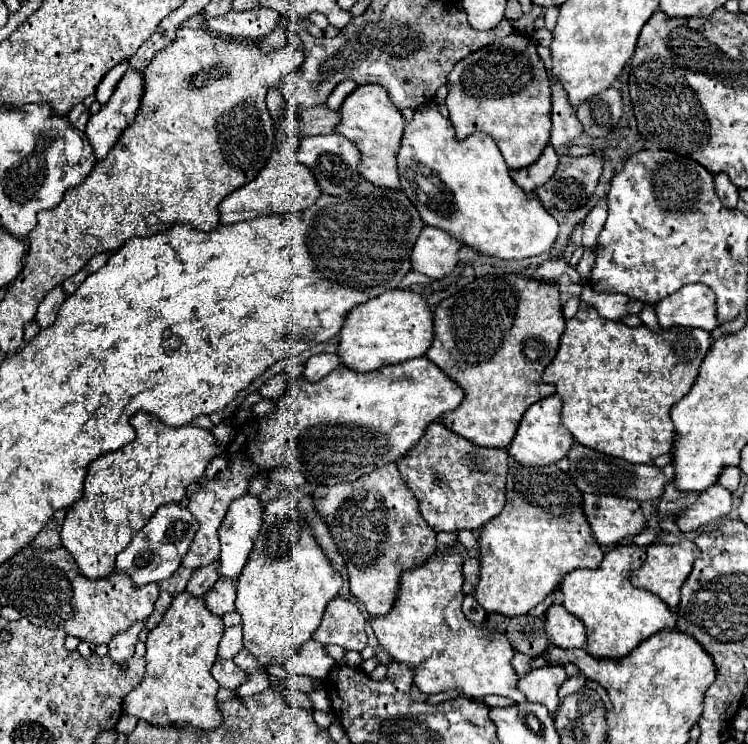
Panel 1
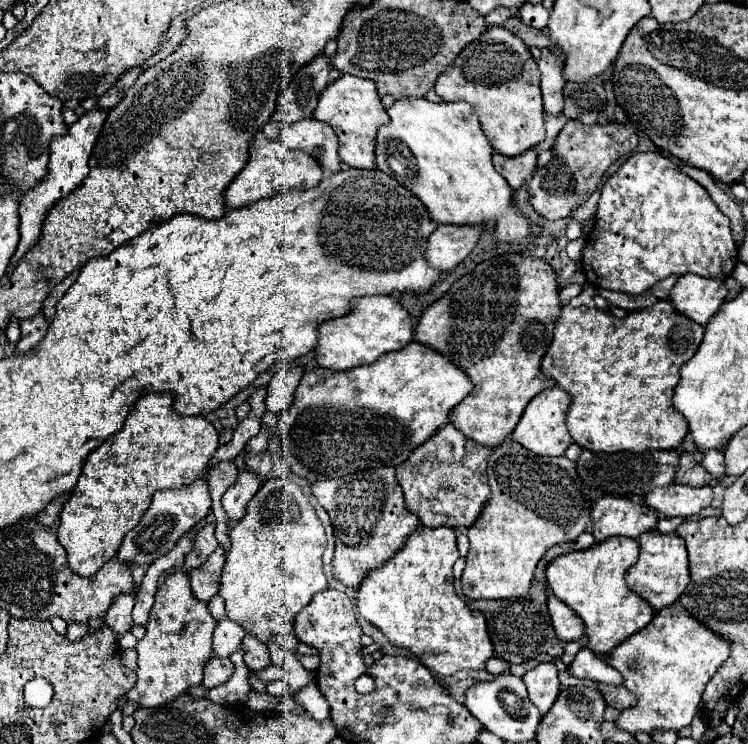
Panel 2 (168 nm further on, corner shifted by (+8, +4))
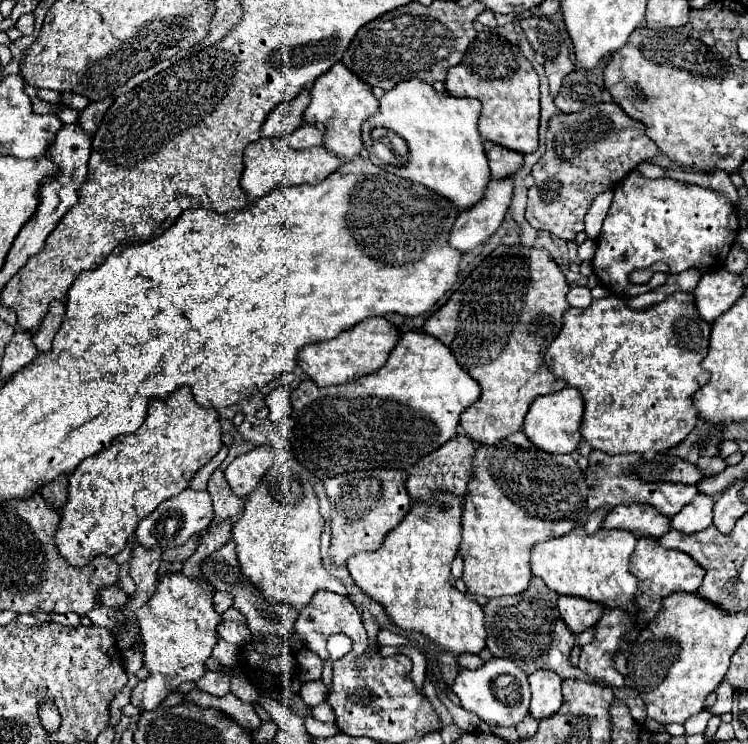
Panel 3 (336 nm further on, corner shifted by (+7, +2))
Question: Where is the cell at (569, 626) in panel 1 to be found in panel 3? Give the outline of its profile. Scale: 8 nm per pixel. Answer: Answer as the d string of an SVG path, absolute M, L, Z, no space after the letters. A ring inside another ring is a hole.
M559 596L557 600L559 614L565 622L565 626L573 634L581 634L589 628L593 628L603 614L599 604L589 604L589 600L577 600L573 596Z

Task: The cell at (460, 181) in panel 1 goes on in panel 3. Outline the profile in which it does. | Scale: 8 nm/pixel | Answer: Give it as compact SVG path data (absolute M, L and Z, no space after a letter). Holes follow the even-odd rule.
M413 78L407 82L399 82L393 90L385 92L379 104L381 106L377 116L365 120L361 128L363 138L371 140L371 130L383 126L399 134L409 146L409 158L403 166L385 164L371 152L369 158L379 168L385 168L401 178L431 188L439 196L445 196L457 210L469 210L483 200L485 188L491 182L491 170L485 156L483 138L477 130L477 120L481 112L479 100L437 94L431 84Z

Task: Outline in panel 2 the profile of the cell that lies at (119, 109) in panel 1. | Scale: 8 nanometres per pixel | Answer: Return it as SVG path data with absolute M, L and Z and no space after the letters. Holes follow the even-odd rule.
M94 108L92 112L86 112L78 118L78 122L74 122L68 132L64 136L54 136L50 140L50 162L48 162L48 174L42 178L40 184L36 184L32 190L28 190L24 194L24 198L20 200L20 242L18 248L14 252L14 256L10 258L10 268L16 268L18 260L38 244L40 240L40 232L42 232L42 224L44 218L48 214L48 210L62 198L66 198L70 192L74 192L82 180L88 176L90 168L88 168L88 158L92 154L92 146L96 144L96 138L102 130L104 118L106 118L106 110Z

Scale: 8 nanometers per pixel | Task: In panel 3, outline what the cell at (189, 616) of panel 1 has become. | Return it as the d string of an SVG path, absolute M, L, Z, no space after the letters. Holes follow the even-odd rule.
M183 572L165 574L157 582L155 596L135 612L141 624L143 666L147 678L131 690L131 704L141 710L155 710L169 692L183 682L197 682L205 674L205 662L217 642L215 628L221 616L213 610L213 588L207 582L187 578Z

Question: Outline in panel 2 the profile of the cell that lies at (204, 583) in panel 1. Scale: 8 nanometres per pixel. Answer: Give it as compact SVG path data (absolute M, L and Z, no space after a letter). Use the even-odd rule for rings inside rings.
M210 520L210 522L206 522L204 528L200 528L196 532L194 548L186 554L186 560L184 560L186 570L194 570L200 562L204 562L208 558L208 554L212 554L212 550L218 548L218 540L214 536L214 528L216 528L216 524Z

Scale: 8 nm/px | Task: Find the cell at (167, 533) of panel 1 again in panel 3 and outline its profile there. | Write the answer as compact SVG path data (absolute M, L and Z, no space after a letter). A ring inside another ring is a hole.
M185 488L179 496L169 498L165 502L159 504L157 510L153 510L153 514L149 514L149 518L145 518L135 534L133 534L133 542L141 544L143 548L161 548L161 550L169 550L175 546L185 544L191 536L203 532L213 518L213 510L211 510L211 498L205 490L191 490Z

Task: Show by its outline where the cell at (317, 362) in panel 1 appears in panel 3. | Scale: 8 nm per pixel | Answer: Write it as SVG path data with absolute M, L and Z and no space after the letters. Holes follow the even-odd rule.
M277 386L273 388L267 398L265 398L265 404L269 408L269 422L279 422L283 420L285 416L289 416L291 412L291 404L289 404L289 396L285 396L285 386Z

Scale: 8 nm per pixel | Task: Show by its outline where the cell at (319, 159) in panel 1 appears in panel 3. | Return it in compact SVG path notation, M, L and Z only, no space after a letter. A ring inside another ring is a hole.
M303 124L289 136L289 144L293 148L321 146L323 144L323 134L325 134L323 124Z

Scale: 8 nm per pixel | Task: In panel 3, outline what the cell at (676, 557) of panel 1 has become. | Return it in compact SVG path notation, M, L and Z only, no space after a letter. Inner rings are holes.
M639 538L637 552L631 556L631 572L637 578L637 604L641 612L641 624L639 628L645 628L659 612L661 600L673 592L695 592L701 586L701 580L705 576L705 570L689 558L689 554L679 550L669 550L661 544L657 544L657 538Z

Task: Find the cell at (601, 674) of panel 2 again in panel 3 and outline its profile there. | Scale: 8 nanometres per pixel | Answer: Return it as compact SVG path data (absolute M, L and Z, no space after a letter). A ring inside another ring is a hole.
M613 610L613 612L605 612L601 616L601 620L597 622L597 630L595 630L595 638L591 644L585 644L583 650L581 650L581 658L579 658L579 670L583 674L587 674L591 680L597 680L597 682L603 682L611 688L623 688L625 682L623 682L623 676L613 668L613 656L615 652L621 650L621 638L627 634L631 640L635 640L637 636L637 624L639 622L633 622L629 620L621 610Z

